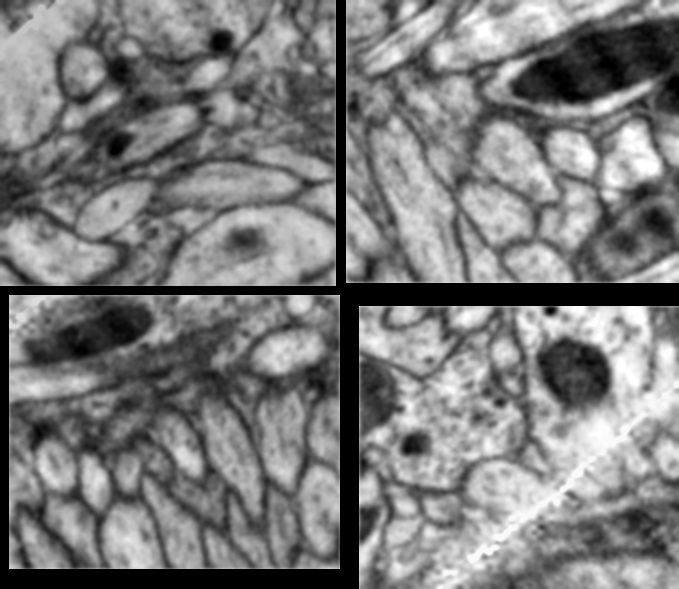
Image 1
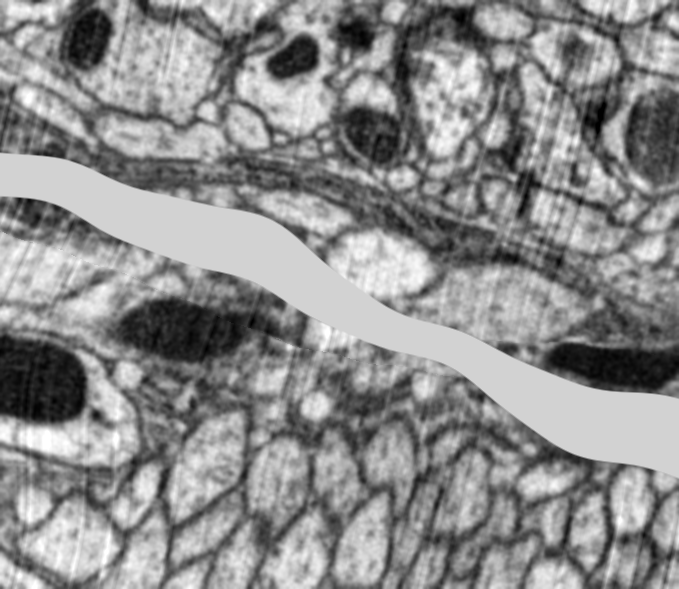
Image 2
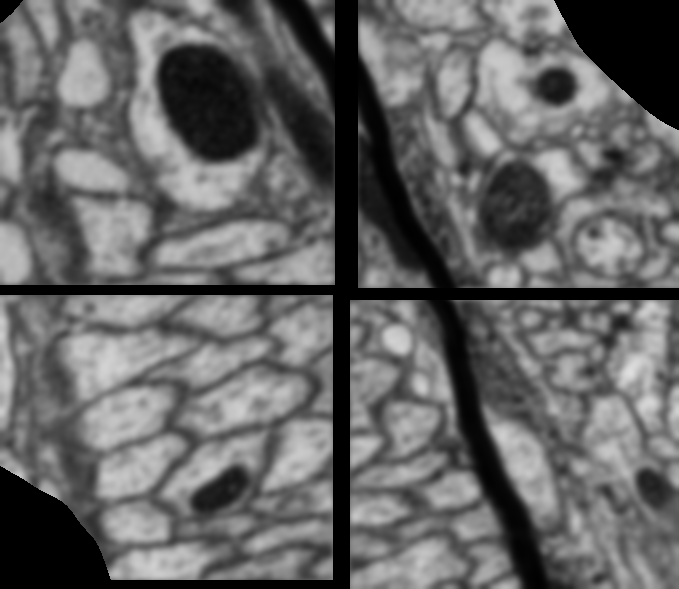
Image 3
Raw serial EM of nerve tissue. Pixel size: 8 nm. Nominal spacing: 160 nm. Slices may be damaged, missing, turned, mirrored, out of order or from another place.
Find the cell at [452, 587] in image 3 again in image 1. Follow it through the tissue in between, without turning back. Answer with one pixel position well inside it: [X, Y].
[133, 554]

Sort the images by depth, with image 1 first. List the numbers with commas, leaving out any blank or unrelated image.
1, 2, 3

